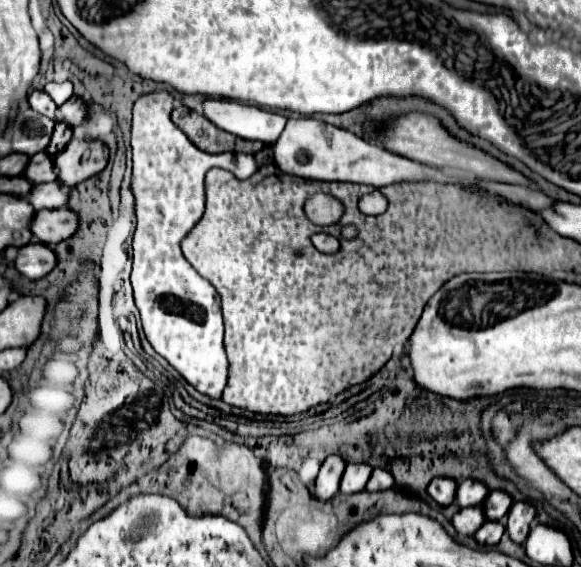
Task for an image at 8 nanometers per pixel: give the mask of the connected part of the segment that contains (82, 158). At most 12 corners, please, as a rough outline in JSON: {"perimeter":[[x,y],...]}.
{"perimeter":[[71,139],[55,157],[61,185],[103,171],[105,143]]}

